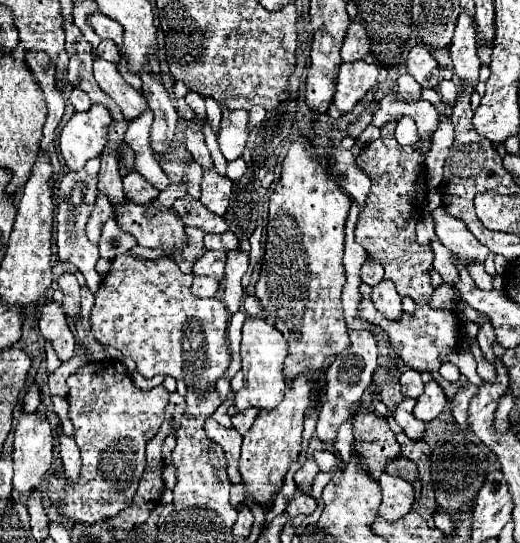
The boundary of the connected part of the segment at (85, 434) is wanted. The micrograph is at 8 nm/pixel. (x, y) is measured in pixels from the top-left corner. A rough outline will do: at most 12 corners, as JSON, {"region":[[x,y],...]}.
{"region":[[116,359],[68,377],[82,453],[76,485],[50,475],[72,523],[132,503],[170,393]]}

